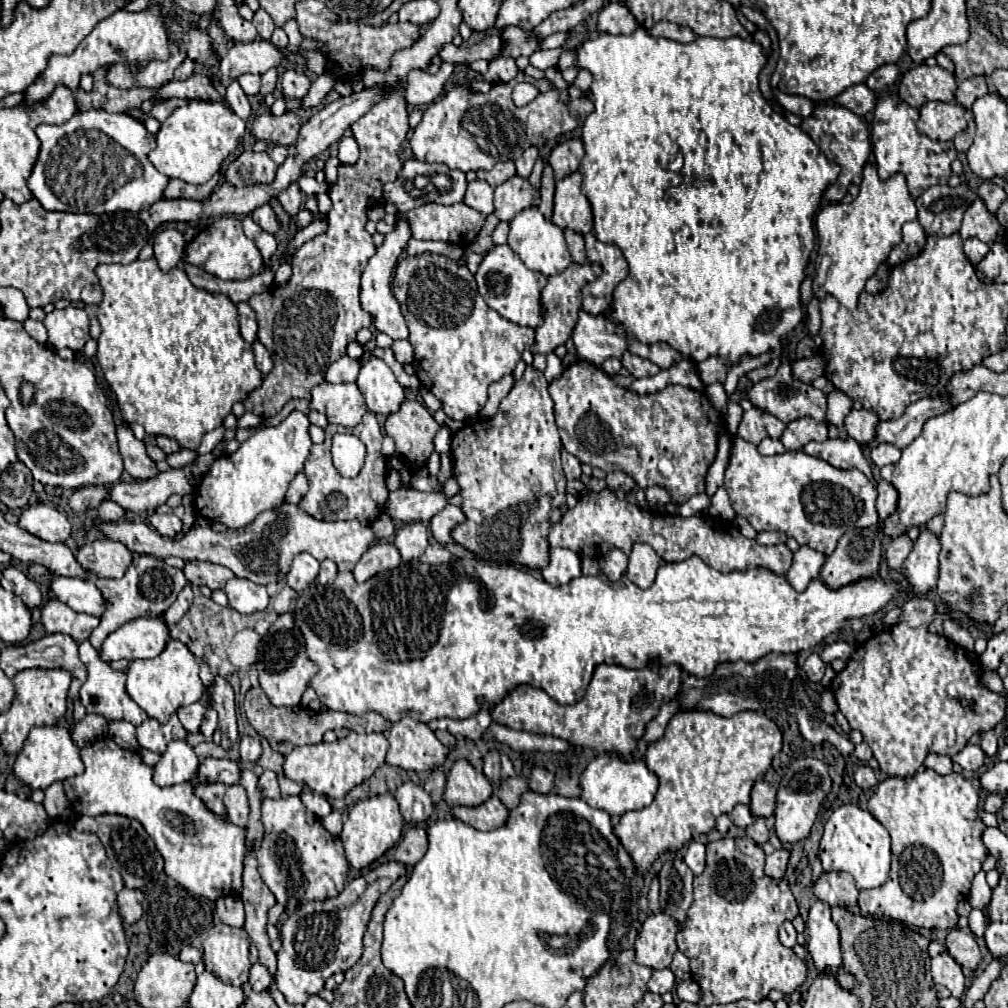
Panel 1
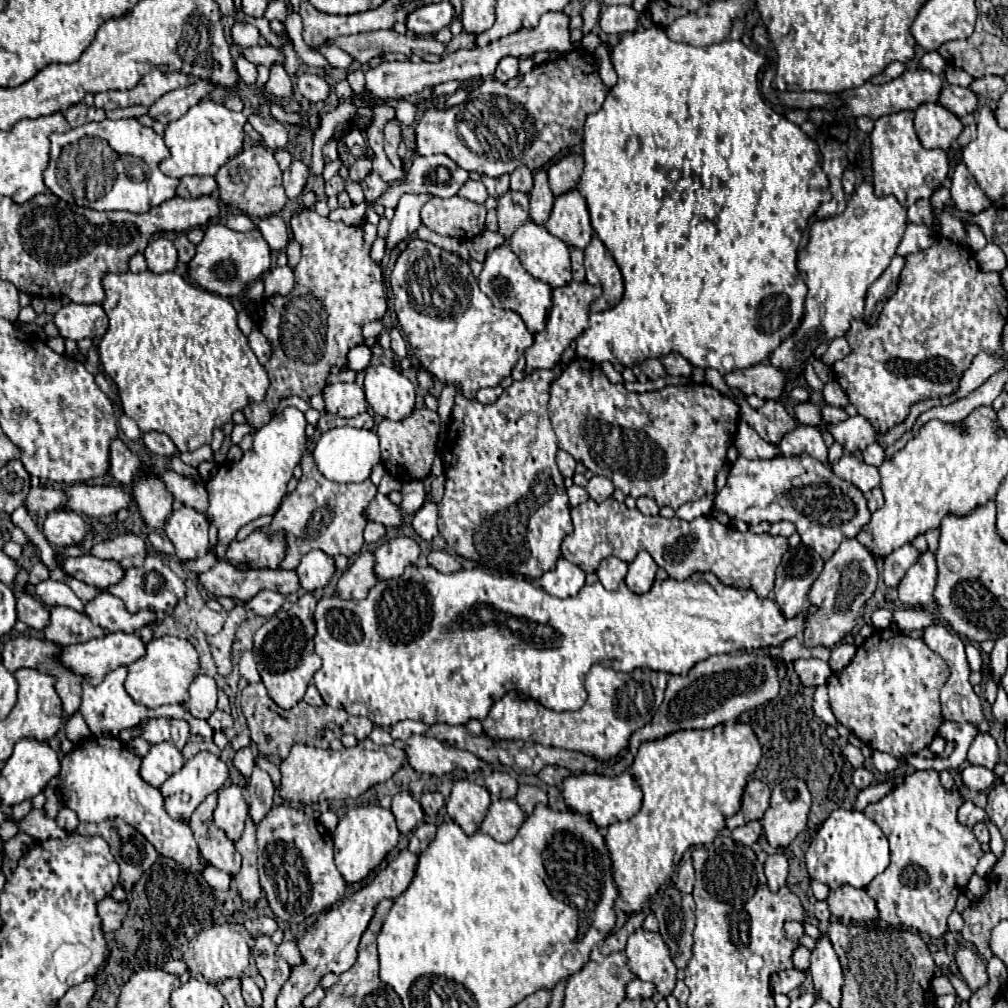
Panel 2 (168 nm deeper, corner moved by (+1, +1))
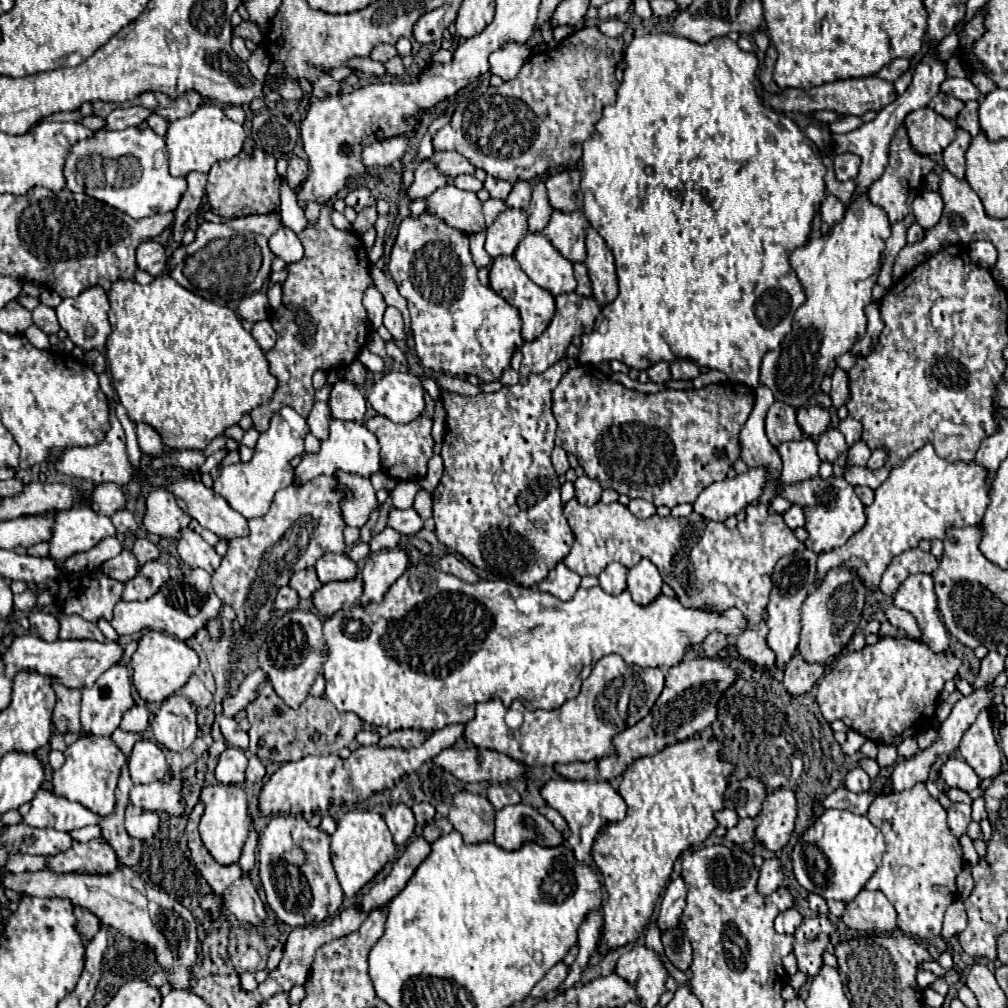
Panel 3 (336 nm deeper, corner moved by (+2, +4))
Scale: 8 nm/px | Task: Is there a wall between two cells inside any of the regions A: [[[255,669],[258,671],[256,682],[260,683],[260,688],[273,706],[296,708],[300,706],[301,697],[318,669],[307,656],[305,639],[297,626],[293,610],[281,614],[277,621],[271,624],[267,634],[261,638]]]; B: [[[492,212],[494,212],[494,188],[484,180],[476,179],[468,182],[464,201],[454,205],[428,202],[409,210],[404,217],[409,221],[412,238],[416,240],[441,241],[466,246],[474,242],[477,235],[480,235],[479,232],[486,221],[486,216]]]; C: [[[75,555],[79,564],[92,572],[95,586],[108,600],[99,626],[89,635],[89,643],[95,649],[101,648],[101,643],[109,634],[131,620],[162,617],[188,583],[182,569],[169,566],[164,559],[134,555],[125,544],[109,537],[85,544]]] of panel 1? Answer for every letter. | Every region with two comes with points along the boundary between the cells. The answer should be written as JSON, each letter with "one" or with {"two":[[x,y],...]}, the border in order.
{"A":"one","B":{"two":[[464,200],[470,207],[477,209],[485,216]]},"C":{"two":[[134,555],[127,569],[120,577],[94,578]]}}

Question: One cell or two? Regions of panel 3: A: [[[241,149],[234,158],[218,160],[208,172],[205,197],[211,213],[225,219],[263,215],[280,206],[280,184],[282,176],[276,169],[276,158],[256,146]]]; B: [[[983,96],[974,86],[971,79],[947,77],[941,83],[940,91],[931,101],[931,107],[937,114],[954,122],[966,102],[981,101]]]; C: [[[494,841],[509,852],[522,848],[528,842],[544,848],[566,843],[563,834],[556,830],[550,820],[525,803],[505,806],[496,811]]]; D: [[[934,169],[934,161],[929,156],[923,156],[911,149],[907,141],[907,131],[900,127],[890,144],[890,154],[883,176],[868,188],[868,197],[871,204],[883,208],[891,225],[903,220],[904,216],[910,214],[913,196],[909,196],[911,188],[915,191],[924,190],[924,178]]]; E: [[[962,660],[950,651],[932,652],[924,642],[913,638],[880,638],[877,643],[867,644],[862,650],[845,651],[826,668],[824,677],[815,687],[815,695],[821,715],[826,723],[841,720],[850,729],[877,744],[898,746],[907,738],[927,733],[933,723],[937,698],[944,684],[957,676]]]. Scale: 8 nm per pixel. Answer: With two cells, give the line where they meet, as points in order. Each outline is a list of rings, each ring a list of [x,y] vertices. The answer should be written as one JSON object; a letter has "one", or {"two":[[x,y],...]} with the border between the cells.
{"A":"one","B":{"two":[[940,91],[960,99],[964,103]]},"C":"one","D":"one","E":"one"}

